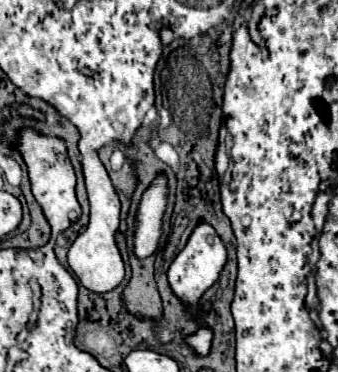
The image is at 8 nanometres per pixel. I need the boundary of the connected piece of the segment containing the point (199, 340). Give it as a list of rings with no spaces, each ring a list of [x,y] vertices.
[[[201,325],[195,333],[185,337],[185,345],[193,347],[197,355],[209,355],[211,341],[213,341],[213,329],[207,325]]]

